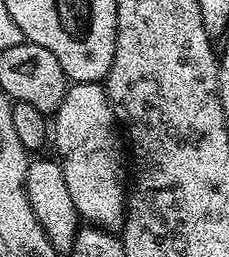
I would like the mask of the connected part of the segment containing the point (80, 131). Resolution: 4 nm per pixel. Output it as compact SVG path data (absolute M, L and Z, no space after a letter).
M94 81L69 84L54 114L54 145L55 141L61 153L66 188L70 190L70 199L74 199L76 212L89 226L119 230L124 224L126 208L126 157L120 154L122 137L103 84Z

